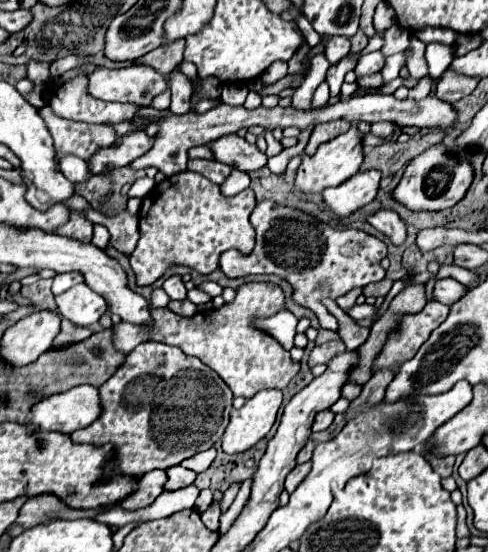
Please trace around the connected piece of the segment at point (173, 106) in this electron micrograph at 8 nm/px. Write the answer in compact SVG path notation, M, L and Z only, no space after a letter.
M178 69L170 73L170 91L172 91L172 103L170 103L170 113L172 115L184 115L190 111L190 97L192 97L192 87L186 75L182 75Z

